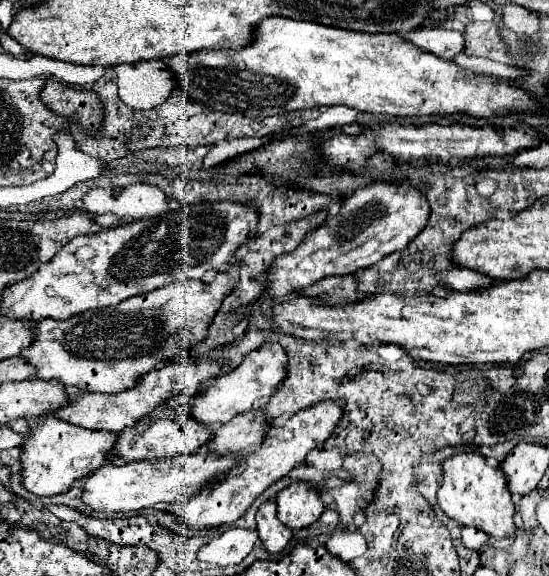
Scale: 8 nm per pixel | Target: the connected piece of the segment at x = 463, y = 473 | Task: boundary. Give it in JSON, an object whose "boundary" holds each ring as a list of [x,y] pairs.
{"boundary":[[[460,453],[442,463],[444,477],[442,487],[438,489],[438,505],[440,509],[462,527],[474,527],[484,531],[494,539],[514,539],[516,523],[514,513],[516,507],[510,499],[510,491],[506,487],[504,473],[500,467],[490,467],[486,459],[478,453]]]}

